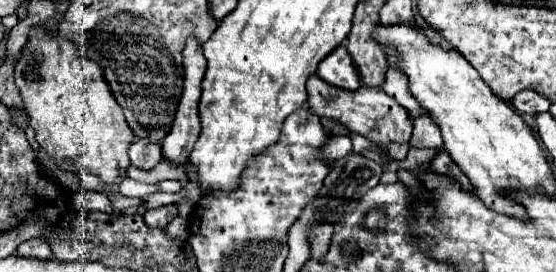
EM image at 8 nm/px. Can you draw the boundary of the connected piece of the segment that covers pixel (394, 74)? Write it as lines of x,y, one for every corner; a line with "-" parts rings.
388,67
386,71
386,79
380,87
386,95
390,95
392,99
396,99
404,109
408,109
412,113
412,117
418,117
422,113
420,103
412,97
410,87
408,87
408,77
400,67

